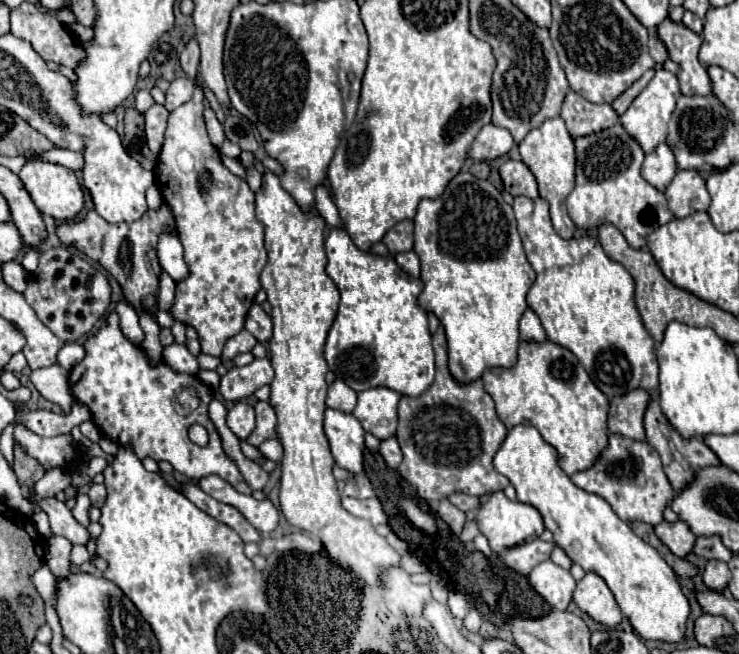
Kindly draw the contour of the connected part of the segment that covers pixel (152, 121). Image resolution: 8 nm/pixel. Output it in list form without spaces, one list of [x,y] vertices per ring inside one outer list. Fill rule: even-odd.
[[[154,104],[146,114],[146,140],[148,146],[154,154],[160,152],[164,132],[166,132],[166,120],[168,120],[168,110],[160,104]]]

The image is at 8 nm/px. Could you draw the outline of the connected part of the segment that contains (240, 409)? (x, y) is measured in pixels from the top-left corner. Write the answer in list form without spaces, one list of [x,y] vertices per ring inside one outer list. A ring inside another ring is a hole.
[[[236,402],[226,416],[226,424],[228,428],[238,436],[238,438],[248,438],[248,434],[254,430],[256,426],[256,418],[254,418],[254,408],[246,402]]]

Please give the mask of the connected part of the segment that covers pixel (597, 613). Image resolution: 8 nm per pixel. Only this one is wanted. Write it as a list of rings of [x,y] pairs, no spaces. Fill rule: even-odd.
[[[588,572],[576,584],[574,604],[604,626],[618,626],[622,620],[622,612],[614,600],[614,594],[610,592],[610,588],[606,588],[606,582],[594,572]]]

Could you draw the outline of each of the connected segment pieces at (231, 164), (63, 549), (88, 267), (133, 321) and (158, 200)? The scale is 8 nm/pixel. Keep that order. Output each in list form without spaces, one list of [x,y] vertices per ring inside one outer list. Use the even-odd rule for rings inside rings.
[[[222,154],[222,162],[226,164],[226,168],[228,168],[234,176],[238,176],[238,178],[246,180],[246,170],[240,166],[240,162],[238,162],[238,160],[232,160],[232,158],[228,158],[228,156],[224,156],[224,154]]]
[[[62,536],[48,540],[44,558],[56,578],[66,578],[70,574],[70,550],[72,550],[72,544]]]
[[[64,246],[42,252],[40,264],[38,264],[38,254],[40,252],[36,248],[28,248],[20,262],[22,268],[28,272],[28,286],[24,290],[26,302],[34,308],[36,316],[60,340],[76,342],[78,338],[86,336],[96,326],[98,320],[106,318],[110,296],[112,296],[110,282],[104,272],[100,272],[90,262],[86,262],[76,252],[70,252]]]
[[[118,302],[116,312],[118,312],[118,316],[120,316],[120,328],[122,328],[124,336],[126,336],[132,344],[140,344],[140,342],[144,340],[144,332],[142,332],[142,328],[140,328],[140,324],[138,324],[138,314],[136,314],[130,306],[126,306],[124,302]]]
[[[156,184],[150,186],[146,191],[146,201],[150,209],[159,210],[163,201],[162,199],[162,194],[160,194],[160,190],[158,190]]]

